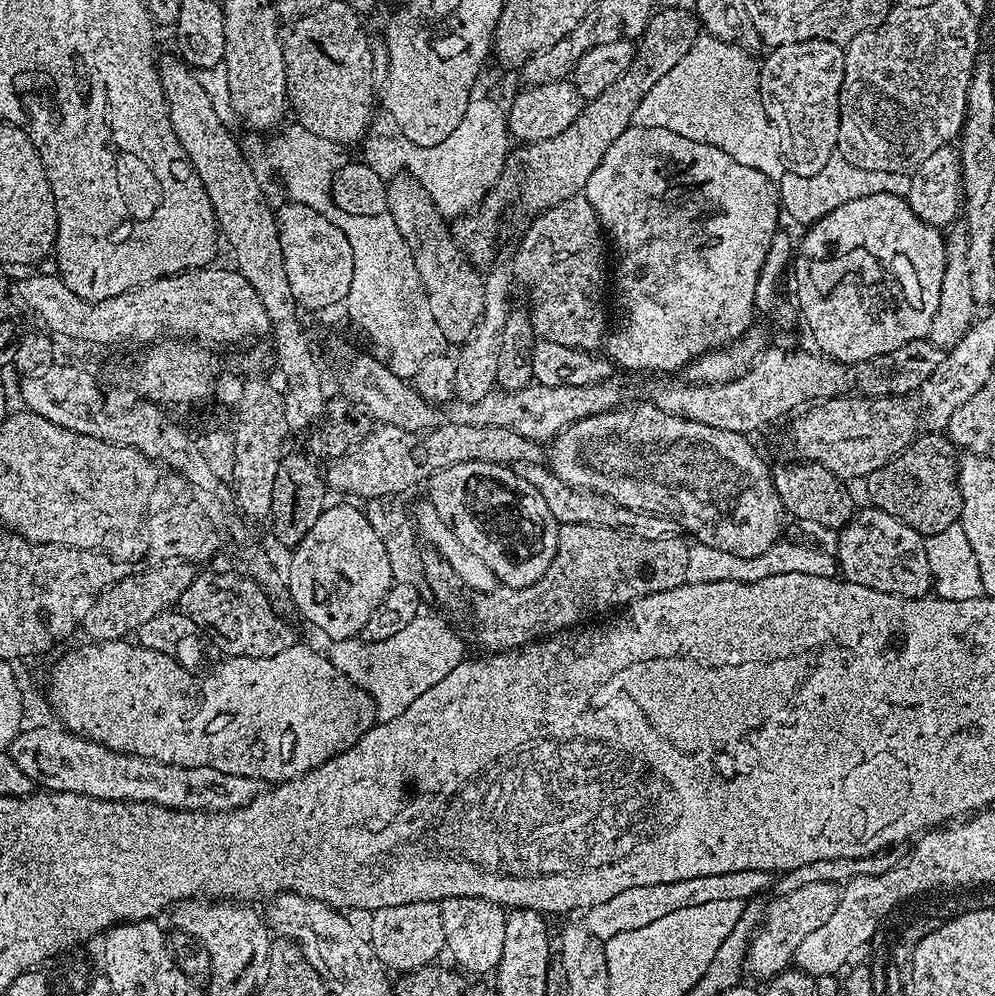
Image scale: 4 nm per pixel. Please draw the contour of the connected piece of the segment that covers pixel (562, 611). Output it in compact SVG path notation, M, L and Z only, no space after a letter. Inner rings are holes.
M561 524L558 527L558 546L556 547L556 553L550 562L550 566L546 566L546 572L542 574L542 578L538 578L538 582L530 582L530 586L522 586L521 588L501 587L495 592L477 592L471 597L473 599L472 620L476 623L472 628L472 636L484 647L481 649L487 650L489 653L510 652L513 648L518 648L525 644L535 644L537 640L554 636L558 632L575 629L581 622L591 621L595 617L592 615L599 608L606 607L607 604L612 608L617 607L616 609L619 609L621 606L627 605L629 602L635 600L639 595L649 596L651 592L661 592L662 590L677 588L678 585L688 580L686 562L688 561L688 549L690 547L689 541L679 540L677 536L676 534L671 534L655 540L654 538L636 537L631 532L610 529L604 525Z

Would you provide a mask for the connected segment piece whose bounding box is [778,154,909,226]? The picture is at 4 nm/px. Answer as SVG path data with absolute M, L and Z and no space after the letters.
M834 154L818 170L818 174L799 176L793 172L785 171L778 182L778 203L796 224L810 226L813 221L840 204L850 202L854 198L862 198L870 194L894 194L907 197L909 177L903 172L879 172L878 170L862 170L858 166L850 166L850 162L843 160L840 155Z

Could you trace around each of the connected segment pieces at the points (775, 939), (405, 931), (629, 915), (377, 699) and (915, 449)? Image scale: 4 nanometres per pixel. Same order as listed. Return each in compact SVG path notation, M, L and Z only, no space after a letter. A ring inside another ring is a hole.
M817 880L800 886L798 890L781 893L775 898L776 900L767 903L764 918L748 945L748 955L745 957L747 971L750 970L756 977L762 978L761 980L771 979L789 967L805 936L813 933L836 909L840 890L830 882Z
M419 900L377 908L371 916L370 941L378 958L388 970L397 968L400 974L409 974L433 963L437 959L435 956L440 951L445 951L443 914L441 905L435 900Z
M740 870L728 871L718 875L700 875L694 878L678 879L676 882L654 883L653 885L634 886L629 890L622 890L619 894L614 894L613 898L608 898L604 902L596 903L594 907L587 911L587 918L584 918L585 927L588 927L594 935L602 942L607 942L611 937L616 937L626 930L641 929L642 926L650 922L664 918L666 914L673 913L676 909L682 909L690 905L705 905L706 902L716 901L747 901L753 899L768 885L771 885L771 873L762 870Z
M427 614L417 616L403 630L398 630L398 634L388 636L384 640L361 643L361 648L356 643L355 639L337 640L331 645L332 649L327 649L326 655L335 668L351 676L353 684L365 690L373 699L378 722L396 718L414 702L414 699L421 697L431 686L436 686L443 680L446 674L450 674L450 671L454 670L466 656L461 638L442 619Z
M932 430L929 436L917 435L912 443L904 447L892 460L884 466L878 466L866 478L868 484L867 503L873 508L882 510L910 526L915 532L927 538L933 536L938 530L946 530L950 525L960 519L960 490L956 485L956 470L958 467L958 454L947 435Z

